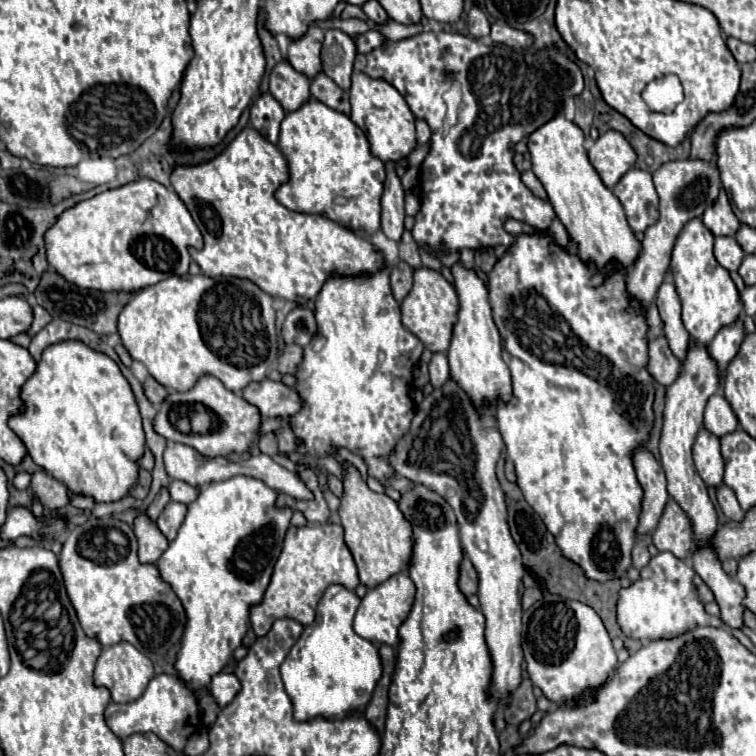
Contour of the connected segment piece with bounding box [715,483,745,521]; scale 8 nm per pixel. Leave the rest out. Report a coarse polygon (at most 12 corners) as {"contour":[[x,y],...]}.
{"contour":[[721,483],[717,503],[725,517],[741,521],[745,511],[741,509],[733,489]]}

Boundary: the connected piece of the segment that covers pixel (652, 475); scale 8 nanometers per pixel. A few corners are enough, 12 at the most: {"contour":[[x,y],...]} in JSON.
{"contour":[[647,449],[633,455],[643,487],[637,535],[651,533],[669,499],[661,465]]}

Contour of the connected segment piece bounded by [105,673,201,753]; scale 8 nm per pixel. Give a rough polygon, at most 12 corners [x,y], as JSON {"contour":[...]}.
{"contour":[[161,673],[139,699],[109,703],[119,739],[151,731],[181,753],[201,729],[195,693]]}

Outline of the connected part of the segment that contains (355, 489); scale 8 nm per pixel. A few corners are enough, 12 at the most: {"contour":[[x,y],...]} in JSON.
{"contour":[[345,461],[345,543],[369,589],[407,569],[411,525]]}

